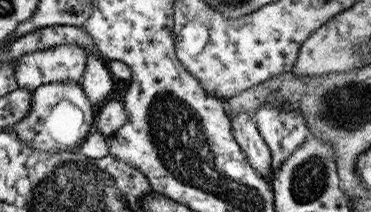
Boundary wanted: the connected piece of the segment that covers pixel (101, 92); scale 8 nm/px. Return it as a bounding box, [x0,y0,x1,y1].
[80,53,113,110]

